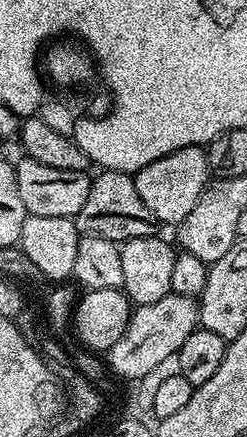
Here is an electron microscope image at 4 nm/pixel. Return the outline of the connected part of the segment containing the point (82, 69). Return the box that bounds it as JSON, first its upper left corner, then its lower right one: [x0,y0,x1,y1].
[19,29,116,145]

